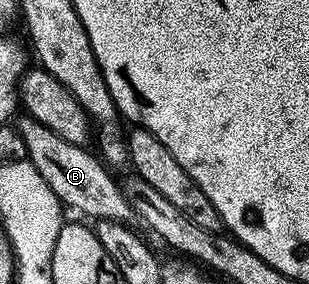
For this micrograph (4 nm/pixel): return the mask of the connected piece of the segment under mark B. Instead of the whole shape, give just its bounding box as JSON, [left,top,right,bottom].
[18,117,141,229]

